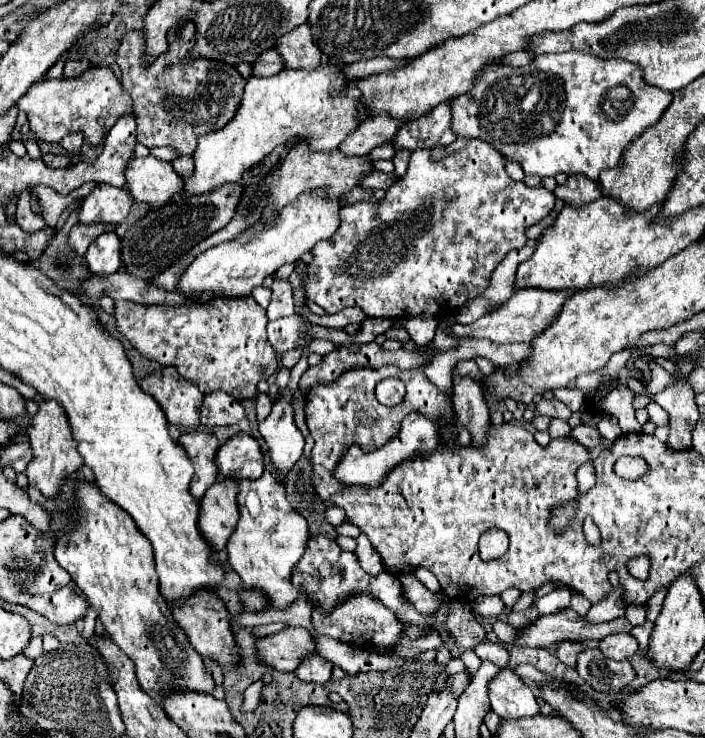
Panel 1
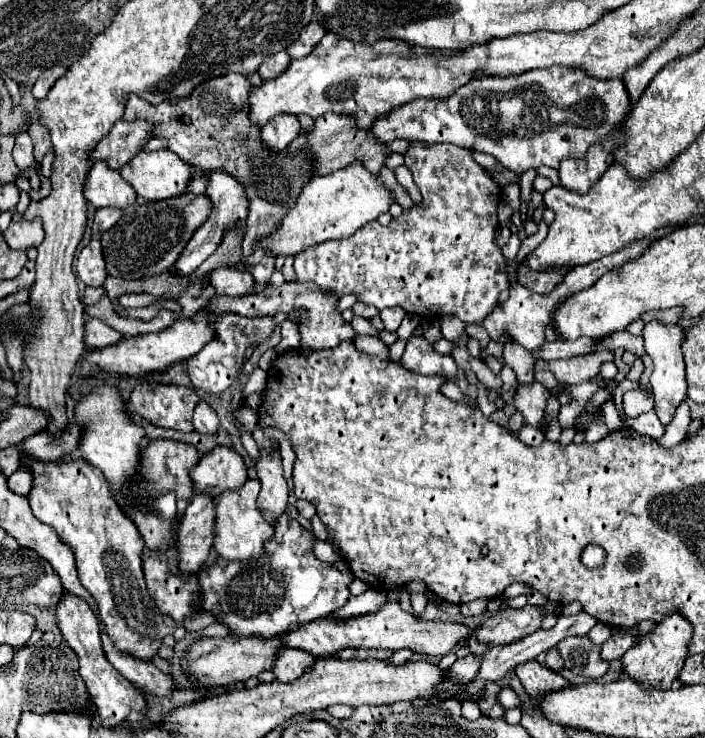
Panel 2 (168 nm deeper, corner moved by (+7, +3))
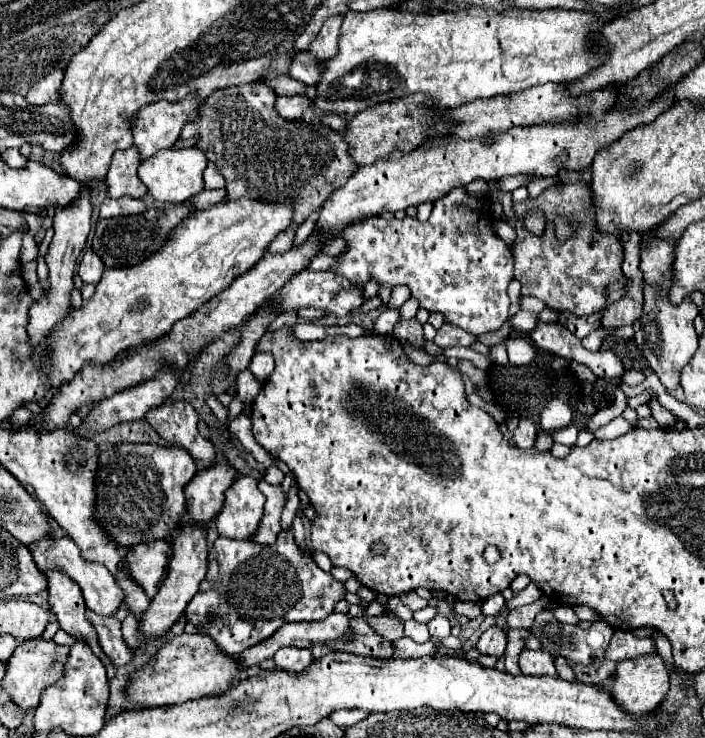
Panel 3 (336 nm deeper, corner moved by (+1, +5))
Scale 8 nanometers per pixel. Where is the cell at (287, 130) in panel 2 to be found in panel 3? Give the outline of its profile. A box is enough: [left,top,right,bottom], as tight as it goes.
[276,95,310,119]

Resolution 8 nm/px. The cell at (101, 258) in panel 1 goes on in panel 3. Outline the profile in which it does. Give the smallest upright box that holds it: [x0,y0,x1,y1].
[78,251,104,283]

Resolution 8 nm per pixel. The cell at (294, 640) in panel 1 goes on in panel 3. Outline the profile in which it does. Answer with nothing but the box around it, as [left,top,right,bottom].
[128,635,242,707]

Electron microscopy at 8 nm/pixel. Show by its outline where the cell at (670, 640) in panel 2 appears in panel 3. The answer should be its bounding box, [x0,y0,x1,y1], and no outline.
[610,653,672,715]

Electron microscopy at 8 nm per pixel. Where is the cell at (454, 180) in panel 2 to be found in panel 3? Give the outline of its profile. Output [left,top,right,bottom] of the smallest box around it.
[330,187,514,335]

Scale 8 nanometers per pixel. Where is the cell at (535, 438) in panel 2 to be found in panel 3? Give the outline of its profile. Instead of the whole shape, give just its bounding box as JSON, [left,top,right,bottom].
[514,419,536,449]

